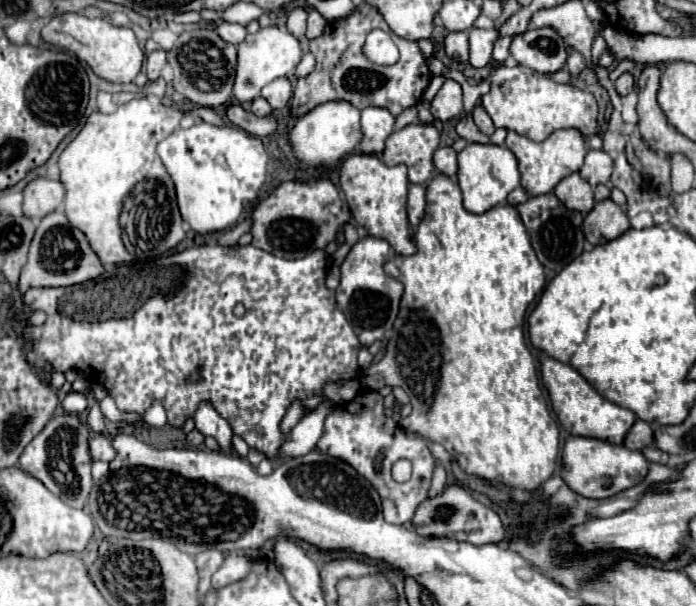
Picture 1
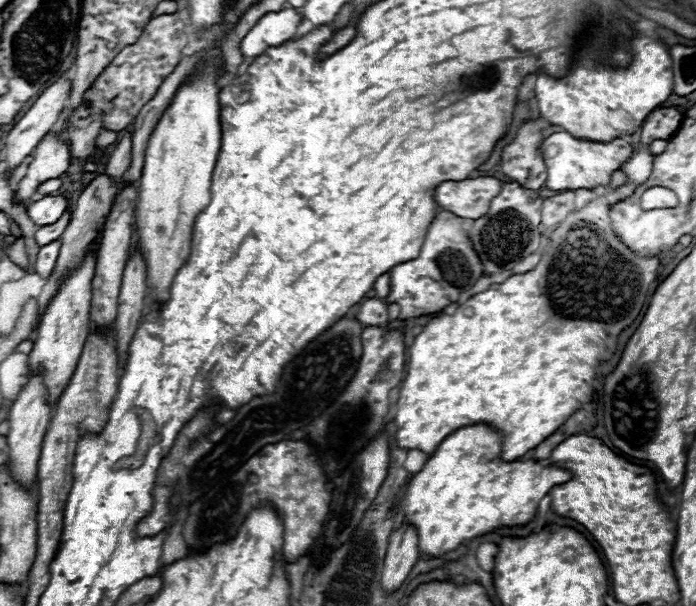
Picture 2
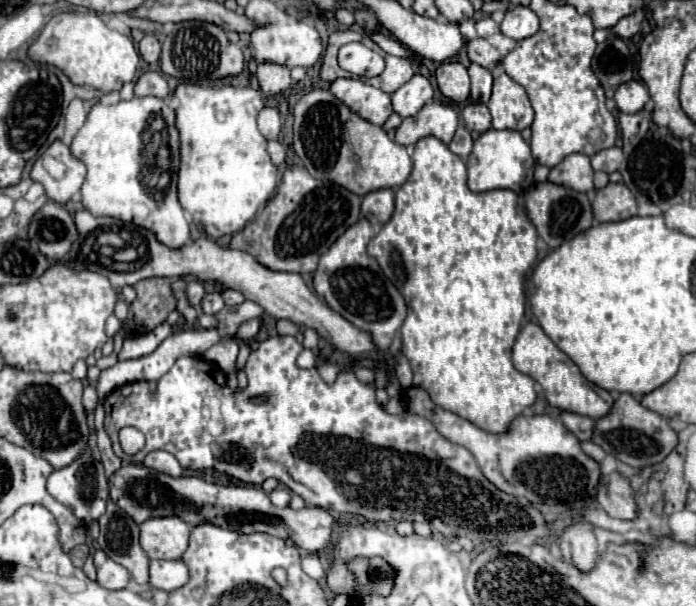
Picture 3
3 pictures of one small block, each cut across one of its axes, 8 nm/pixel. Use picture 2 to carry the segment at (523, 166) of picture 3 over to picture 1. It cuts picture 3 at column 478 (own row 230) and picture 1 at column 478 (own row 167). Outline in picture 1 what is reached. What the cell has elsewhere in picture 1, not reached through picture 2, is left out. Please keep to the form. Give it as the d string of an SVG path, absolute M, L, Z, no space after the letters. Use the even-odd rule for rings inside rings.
M468 144L458 152L458 186L462 190L464 208L472 214L484 214L486 210L506 202L506 196L520 186L516 156L506 146Z

